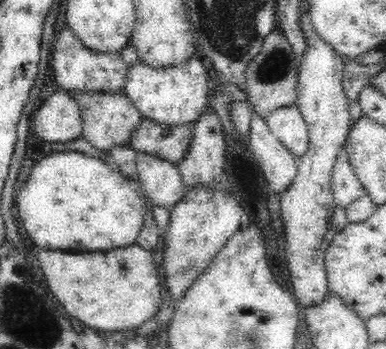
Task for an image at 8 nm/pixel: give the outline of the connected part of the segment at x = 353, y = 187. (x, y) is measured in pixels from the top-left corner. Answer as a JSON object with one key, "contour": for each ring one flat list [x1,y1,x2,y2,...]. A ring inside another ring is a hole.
{"contour":[[342,148,333,166,331,180,331,192,338,207,346,209,353,204,358,197,367,194,364,185,359,181,355,170,349,163,346,150]]}

